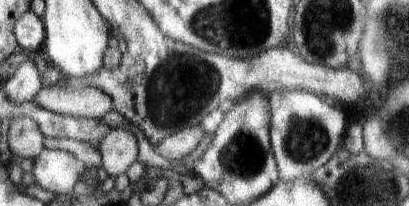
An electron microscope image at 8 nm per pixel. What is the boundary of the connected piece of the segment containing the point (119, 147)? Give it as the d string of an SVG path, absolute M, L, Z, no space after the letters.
M126 128L110 129L97 148L102 166L113 178L125 173L137 159L137 139Z

